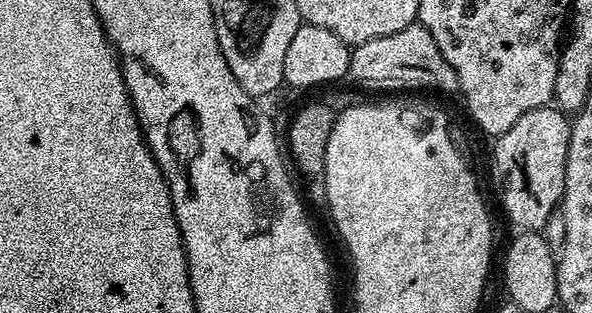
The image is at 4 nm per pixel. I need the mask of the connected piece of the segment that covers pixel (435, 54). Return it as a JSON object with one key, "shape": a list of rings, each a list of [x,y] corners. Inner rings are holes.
{"shape":[[[420,23],[409,24],[396,34],[384,34],[384,38],[372,38],[363,44],[353,45],[350,54],[349,79],[358,84],[367,84],[370,88],[387,88],[387,93],[394,94],[397,88],[435,88],[438,92],[459,91],[458,79],[448,66],[436,38]]]}

